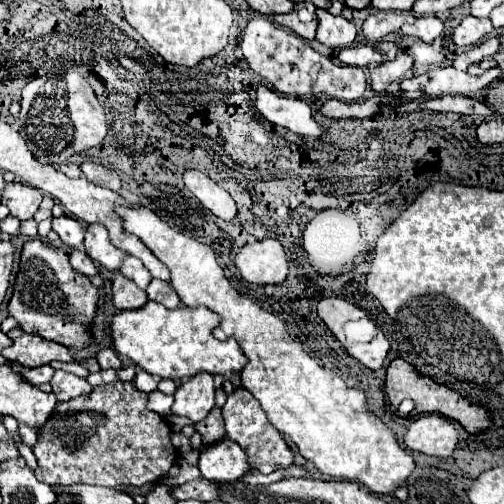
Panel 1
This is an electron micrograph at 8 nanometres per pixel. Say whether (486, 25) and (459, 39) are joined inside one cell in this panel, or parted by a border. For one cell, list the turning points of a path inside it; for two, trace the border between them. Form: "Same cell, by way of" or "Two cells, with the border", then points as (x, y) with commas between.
Same cell, by way of (466, 41)

